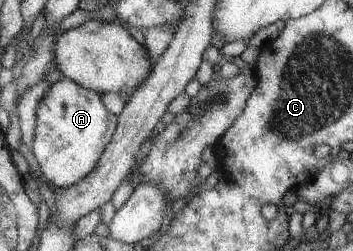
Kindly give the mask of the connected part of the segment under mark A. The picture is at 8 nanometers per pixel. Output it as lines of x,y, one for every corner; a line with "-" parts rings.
65,77
52,83
36,108
35,139
31,150
42,171
39,180
63,189
83,179
97,165
117,124
118,115
105,108
96,91

